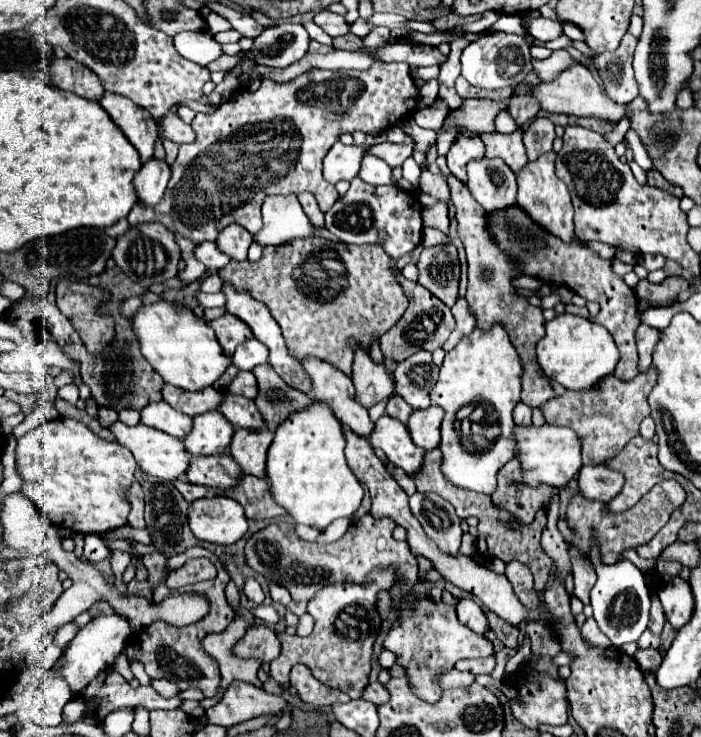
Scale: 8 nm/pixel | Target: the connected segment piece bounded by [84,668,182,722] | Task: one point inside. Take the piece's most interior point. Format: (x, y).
(109, 692)

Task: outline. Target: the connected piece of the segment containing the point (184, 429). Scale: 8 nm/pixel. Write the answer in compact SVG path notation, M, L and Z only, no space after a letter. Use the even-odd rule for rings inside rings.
M164 400L150 402L140 410L140 422L152 428L158 428L162 432L168 432L170 436L184 438L192 428L192 418L174 410Z

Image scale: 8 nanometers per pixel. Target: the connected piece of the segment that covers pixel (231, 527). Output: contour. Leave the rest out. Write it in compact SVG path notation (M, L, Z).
M226 496L194 500L188 508L188 524L196 538L216 544L234 544L248 530L244 508Z

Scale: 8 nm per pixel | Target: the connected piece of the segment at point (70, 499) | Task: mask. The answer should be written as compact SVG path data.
M56 418L40 424L38 428L18 438L16 468L24 480L20 492L30 498L46 516L46 520L50 520L54 526L82 534L104 534L126 524L126 518L130 514L128 492L134 482L136 460L126 446L118 444L116 440L110 442L100 438L82 422L70 418Z

